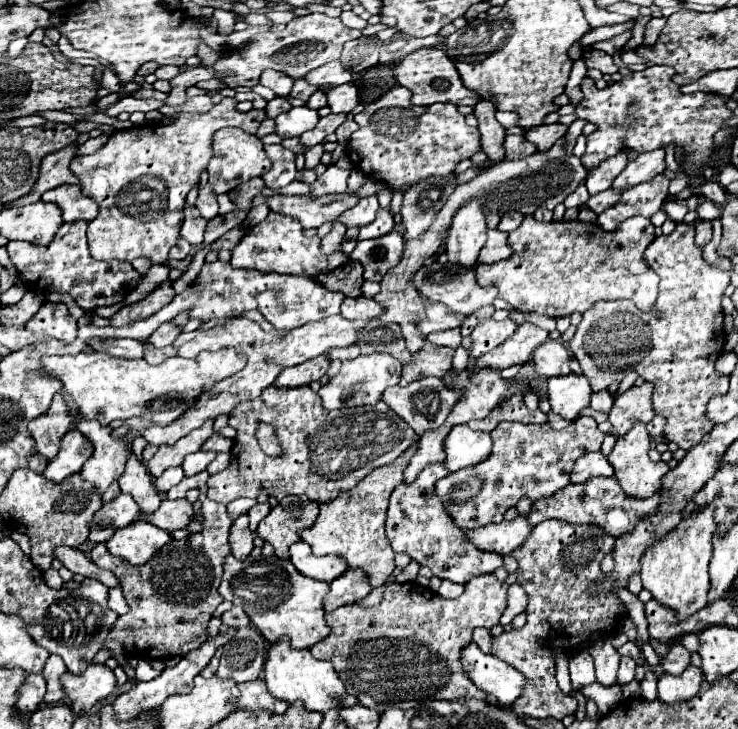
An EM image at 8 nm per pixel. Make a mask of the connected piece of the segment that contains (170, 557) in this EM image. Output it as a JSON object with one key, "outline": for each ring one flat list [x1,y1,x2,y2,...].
{"outline":[[204,528,196,534,190,534,182,540,170,540,162,550,158,550,146,564,132,566,126,564,122,558,116,558,108,552,106,544,96,544,90,552,90,558,96,566,106,568,114,572,120,580,124,598,130,606,128,614,118,616,114,626,110,628,106,642,116,640,122,644,122,650,128,658,146,658,146,660,166,660,170,656,186,656,190,650,200,648,206,640,206,626,212,618,216,606,222,602,222,596,218,594,218,584,222,580,224,572,224,560,228,554,232,554,230,548,230,528]]}

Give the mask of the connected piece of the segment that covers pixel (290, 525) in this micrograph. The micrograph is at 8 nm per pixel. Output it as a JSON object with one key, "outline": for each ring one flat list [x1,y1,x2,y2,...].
{"outline":[[286,496,258,524,256,532,274,546,276,556,288,558,288,546,300,540,296,530,310,526,316,516,318,504,308,502,306,496]]}

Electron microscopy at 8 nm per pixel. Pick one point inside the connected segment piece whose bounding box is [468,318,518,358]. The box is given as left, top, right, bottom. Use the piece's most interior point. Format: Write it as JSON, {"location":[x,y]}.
{"location":[487,335]}

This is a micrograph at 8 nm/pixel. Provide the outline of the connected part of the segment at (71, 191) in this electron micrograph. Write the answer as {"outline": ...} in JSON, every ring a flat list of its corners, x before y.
{"outline":[[76,184,48,190,46,194,42,194,42,200,56,204,62,210,64,222,76,222,76,220,90,222,98,214,98,204,94,204,94,200,90,200,88,196,82,196]]}

